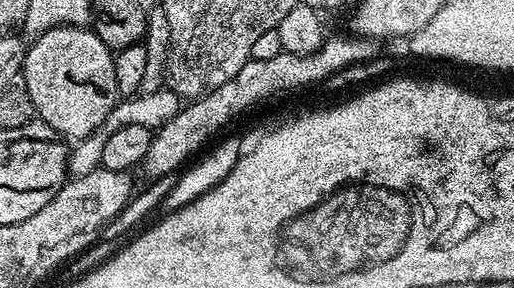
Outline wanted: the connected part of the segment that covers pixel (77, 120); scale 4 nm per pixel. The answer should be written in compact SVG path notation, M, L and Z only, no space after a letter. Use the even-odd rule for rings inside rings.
M86 25L54 27L37 36L26 48L20 76L32 99L35 116L70 141L99 130L120 101L114 57L115 52Z

